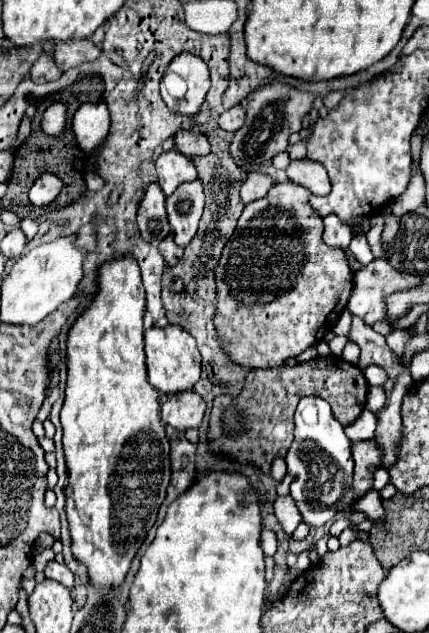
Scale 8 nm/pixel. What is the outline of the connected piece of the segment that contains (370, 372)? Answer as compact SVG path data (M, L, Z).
M367 366L363 370L363 374L365 374L369 386L381 386L387 380L387 372L383 368L379 368L379 366Z

